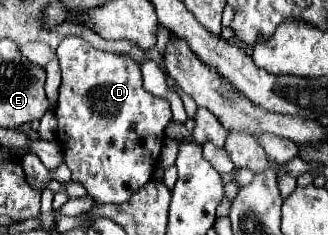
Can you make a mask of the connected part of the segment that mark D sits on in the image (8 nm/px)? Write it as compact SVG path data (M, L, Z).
M68 36L58 46L56 54L60 60L62 84L54 116L58 120L56 138L64 148L64 162L72 172L72 180L80 182L90 198L102 204L122 204L150 180L152 170L158 164L164 144L164 128L172 120L170 104L142 88L140 66L128 56L100 52L76 36Z

